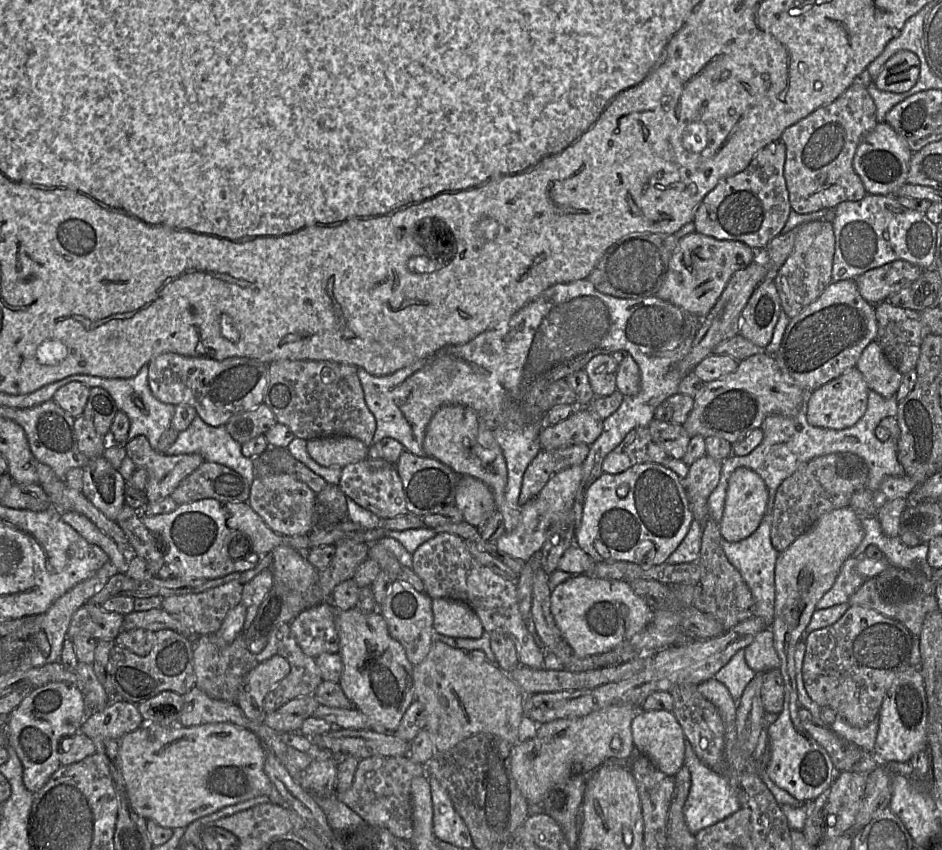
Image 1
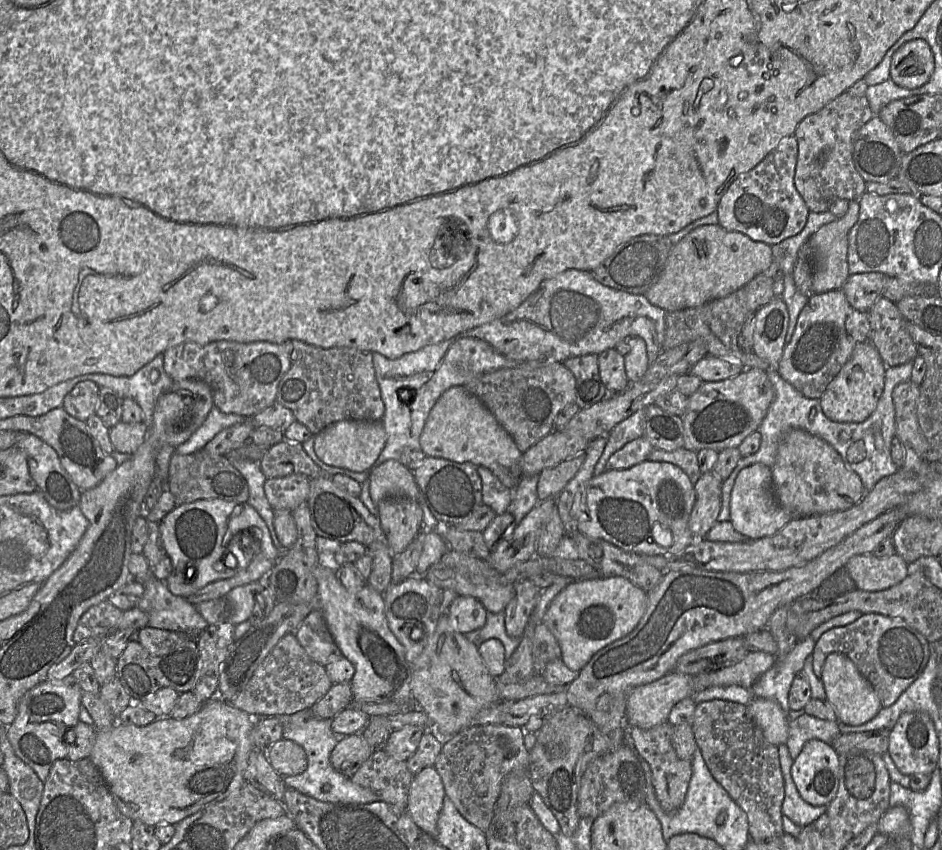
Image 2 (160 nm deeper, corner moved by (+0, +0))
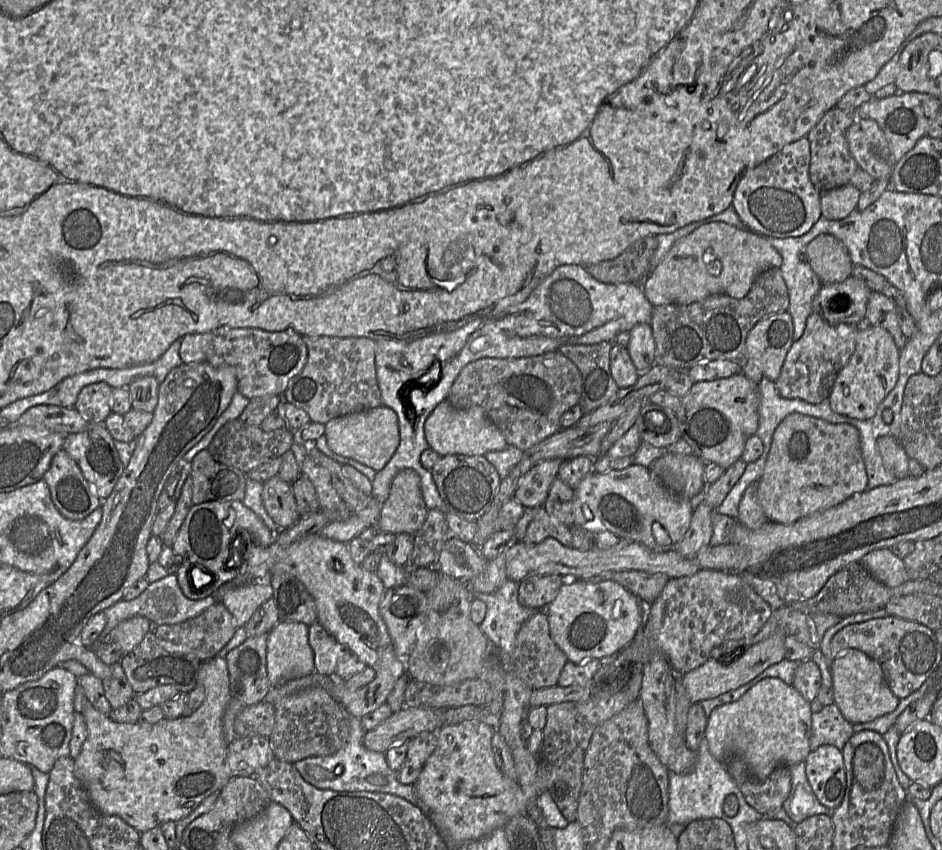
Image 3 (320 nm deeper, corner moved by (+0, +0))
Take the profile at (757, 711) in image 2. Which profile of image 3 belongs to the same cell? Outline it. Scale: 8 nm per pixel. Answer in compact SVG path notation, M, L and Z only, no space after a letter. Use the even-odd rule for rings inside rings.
M767 677L751 687L738 700L716 707L707 717L704 739L717 761L724 765L732 758L741 758L751 777L765 780L779 766L789 767L805 762L811 752L809 738L812 714L810 702L806 701L792 685L779 678Z

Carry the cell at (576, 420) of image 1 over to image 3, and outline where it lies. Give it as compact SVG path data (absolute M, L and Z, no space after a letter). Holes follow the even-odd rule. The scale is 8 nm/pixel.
M549 459L533 466L520 479L513 498L525 508L543 507L563 461Z

